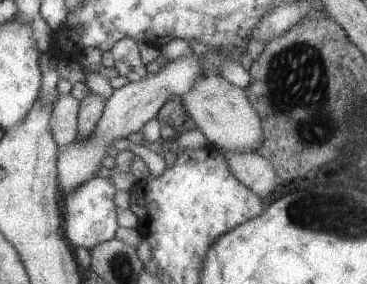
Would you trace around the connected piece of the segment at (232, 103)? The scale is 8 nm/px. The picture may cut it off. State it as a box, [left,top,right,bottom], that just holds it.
[182,74,262,152]

